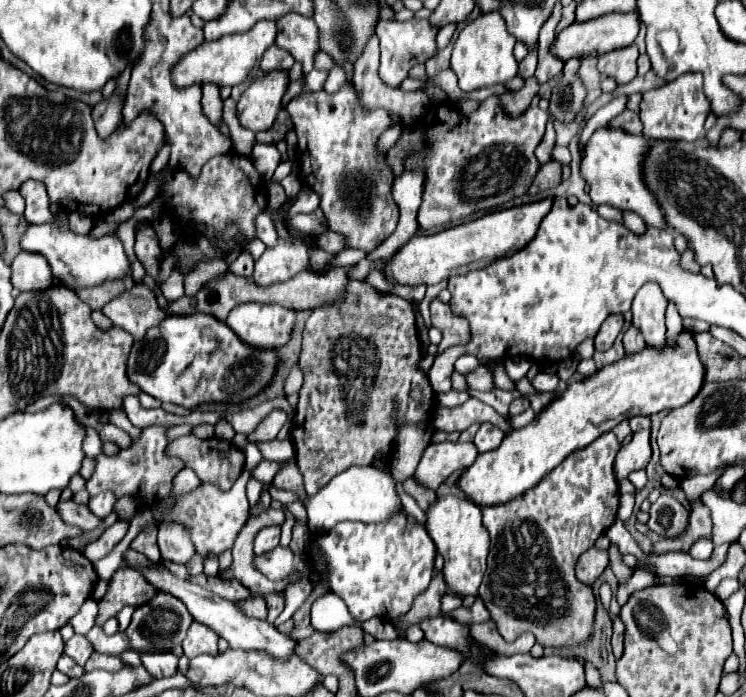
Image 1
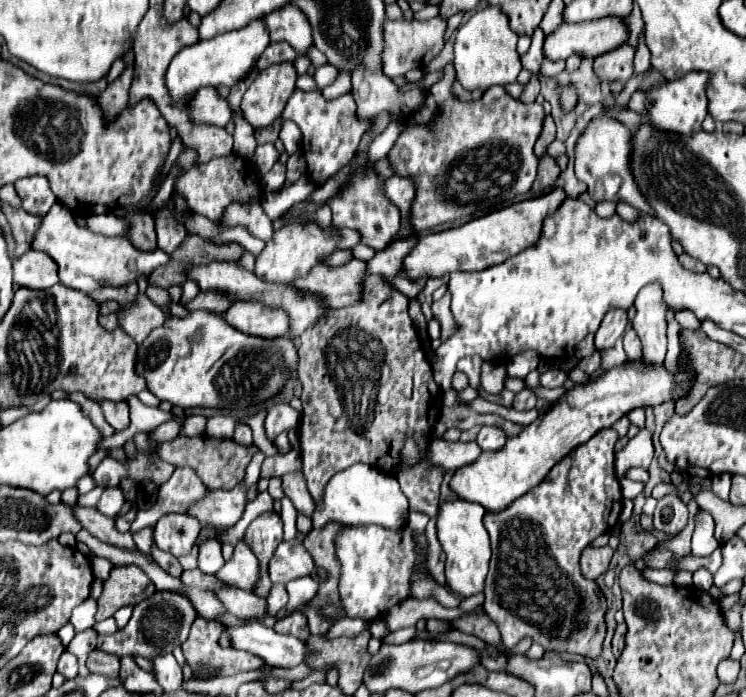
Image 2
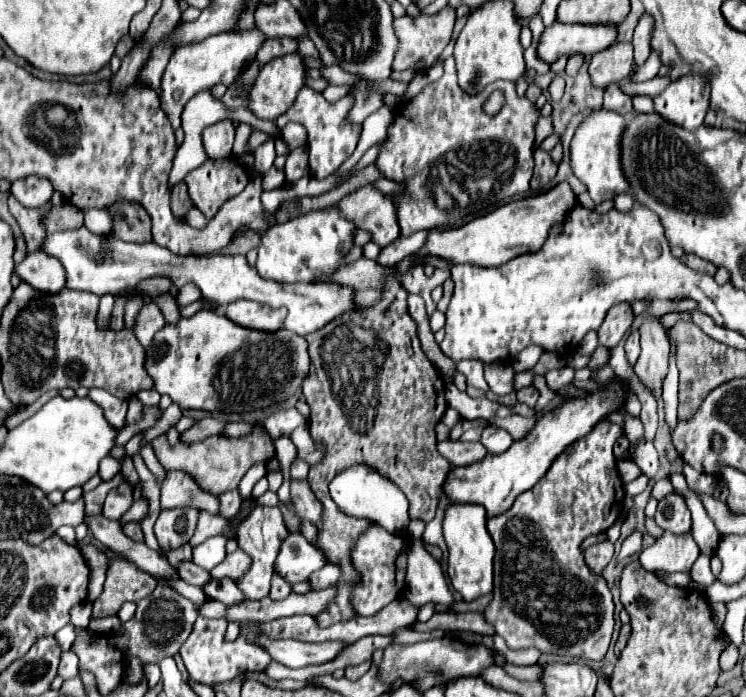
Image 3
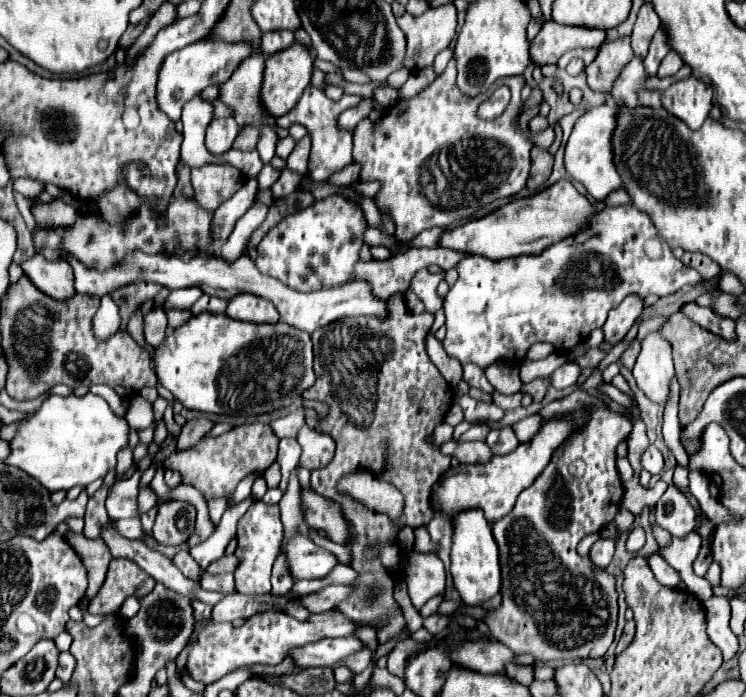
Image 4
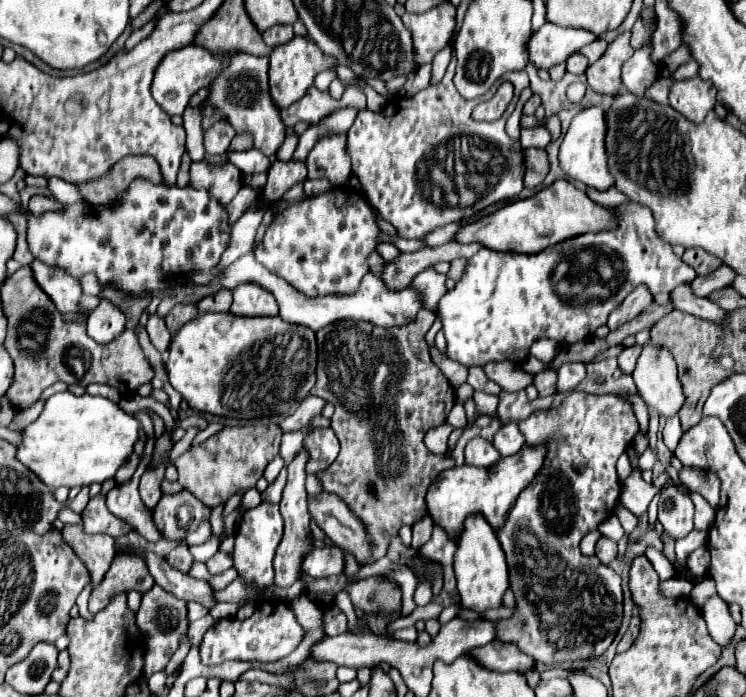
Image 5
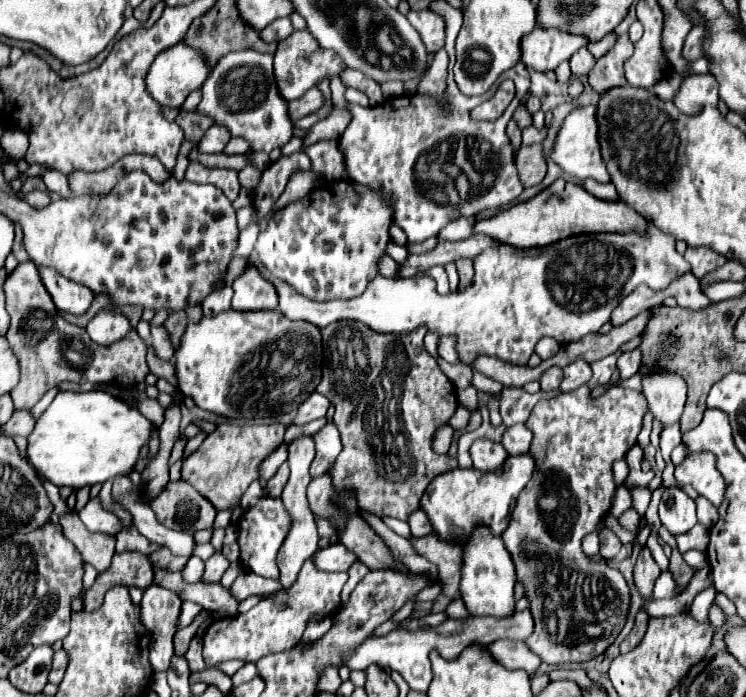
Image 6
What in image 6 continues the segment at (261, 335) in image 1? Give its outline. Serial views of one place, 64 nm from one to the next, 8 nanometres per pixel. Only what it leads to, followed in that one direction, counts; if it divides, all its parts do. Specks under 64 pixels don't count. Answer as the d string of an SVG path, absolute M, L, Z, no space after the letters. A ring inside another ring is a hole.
M246 268L234 282L234 310L274 310L278 308L278 294L270 280L266 280L258 268Z

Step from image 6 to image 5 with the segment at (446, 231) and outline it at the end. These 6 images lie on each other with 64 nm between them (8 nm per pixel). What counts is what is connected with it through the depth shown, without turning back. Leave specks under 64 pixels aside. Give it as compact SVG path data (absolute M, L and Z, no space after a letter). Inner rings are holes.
M452 222L452 224L444 226L444 228L436 228L436 232L432 232L432 236L426 236L424 240L426 240L426 244L428 244L428 246L446 244L446 242L452 242L452 240L456 238L456 234L458 234L458 230L460 230L460 228L462 228L462 224L460 224L460 222Z

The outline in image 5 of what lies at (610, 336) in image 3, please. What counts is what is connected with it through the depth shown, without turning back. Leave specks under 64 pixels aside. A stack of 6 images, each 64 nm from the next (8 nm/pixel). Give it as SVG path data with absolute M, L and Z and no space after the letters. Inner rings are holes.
M640 286L636 290L632 290L632 294L628 294L626 300L610 314L610 318L608 318L610 330L616 330L618 326L630 322L632 318L636 318L650 304L654 304L654 296L652 296L652 292L648 292L648 288Z

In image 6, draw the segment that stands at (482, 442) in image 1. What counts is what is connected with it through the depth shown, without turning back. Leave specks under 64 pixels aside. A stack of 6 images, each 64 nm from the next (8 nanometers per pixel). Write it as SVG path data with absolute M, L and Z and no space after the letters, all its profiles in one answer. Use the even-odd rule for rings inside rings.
M516 424L516 426L510 426L504 432L502 446L506 448L506 452L510 456L522 456L522 454L526 454L530 450L532 438L534 438L534 434L526 424Z

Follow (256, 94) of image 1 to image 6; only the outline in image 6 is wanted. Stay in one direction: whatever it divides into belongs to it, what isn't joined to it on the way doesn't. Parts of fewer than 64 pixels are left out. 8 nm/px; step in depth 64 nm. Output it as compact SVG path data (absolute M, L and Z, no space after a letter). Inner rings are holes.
M304 28L304 30L294 30L286 40L278 44L278 50L274 54L274 74L276 82L280 88L280 94L286 100L300 98L308 88L318 86L324 78L334 78L340 76L346 70L346 64L336 56L332 50L320 48L320 44L314 40L314 36Z

